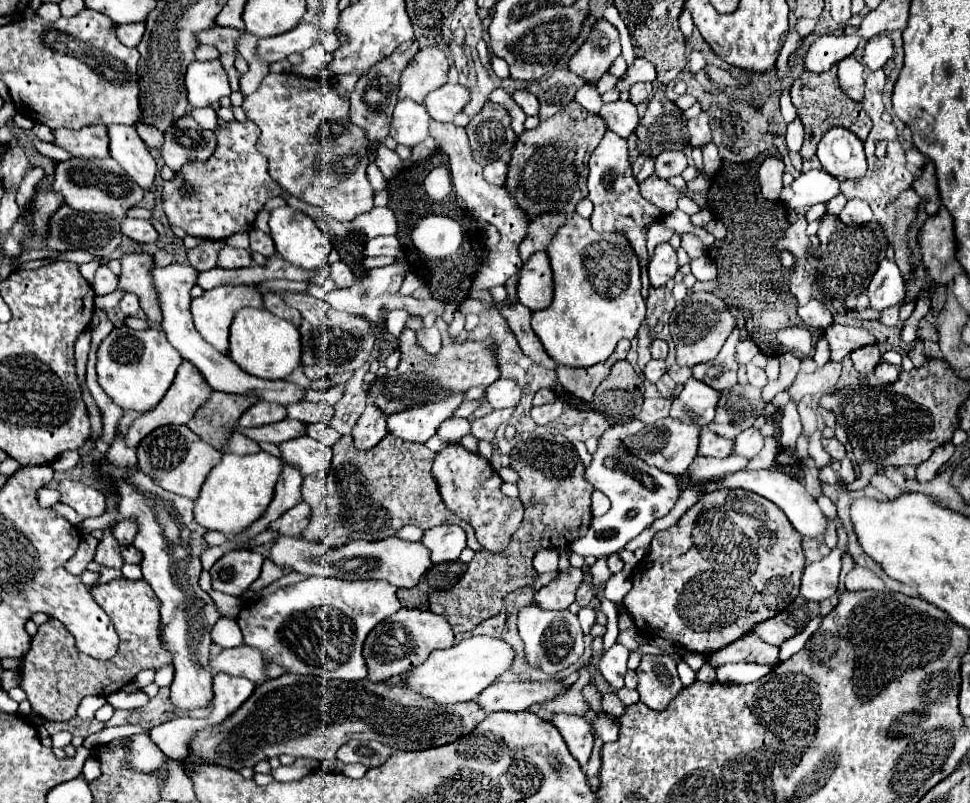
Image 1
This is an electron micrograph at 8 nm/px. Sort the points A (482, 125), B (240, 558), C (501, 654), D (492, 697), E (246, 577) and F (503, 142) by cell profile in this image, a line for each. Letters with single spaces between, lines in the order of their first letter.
A F
B E
C
D

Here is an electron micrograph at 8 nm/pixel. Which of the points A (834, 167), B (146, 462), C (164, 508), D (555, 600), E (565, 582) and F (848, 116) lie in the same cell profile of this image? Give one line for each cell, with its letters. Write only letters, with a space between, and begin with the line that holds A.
A
B
C
D E
F

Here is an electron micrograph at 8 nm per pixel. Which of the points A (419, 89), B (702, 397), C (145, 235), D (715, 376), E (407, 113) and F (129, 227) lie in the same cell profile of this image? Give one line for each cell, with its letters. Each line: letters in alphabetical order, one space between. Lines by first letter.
A
B
C F
D
E

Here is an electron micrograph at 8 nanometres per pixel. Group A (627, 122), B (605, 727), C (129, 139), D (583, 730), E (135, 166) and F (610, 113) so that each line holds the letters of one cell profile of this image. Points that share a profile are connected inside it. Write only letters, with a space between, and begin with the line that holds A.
A F
B
C E
D

